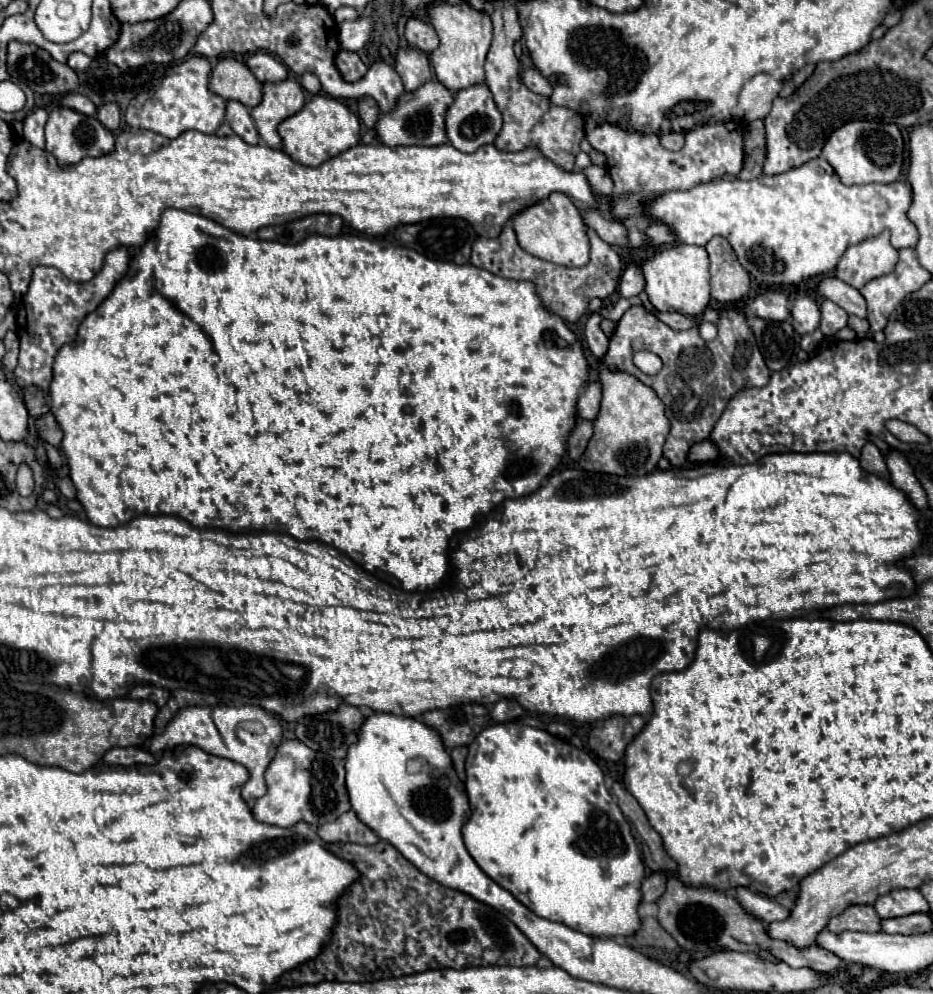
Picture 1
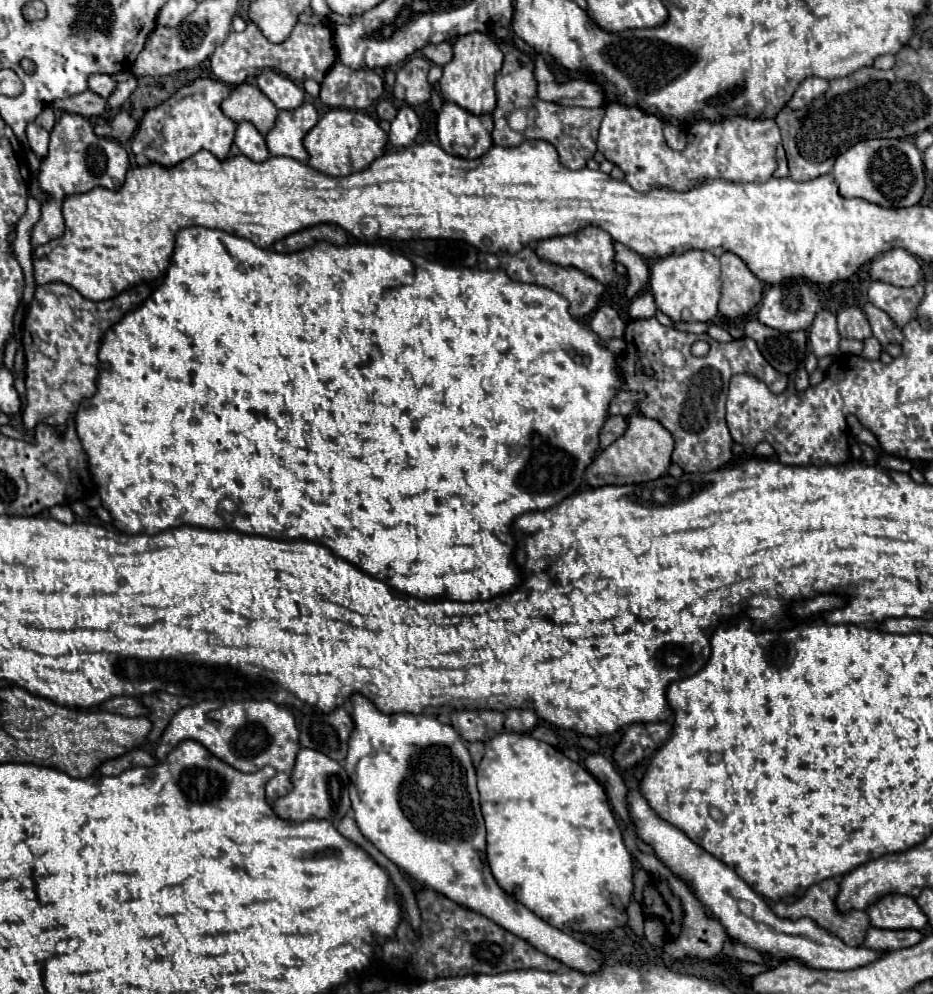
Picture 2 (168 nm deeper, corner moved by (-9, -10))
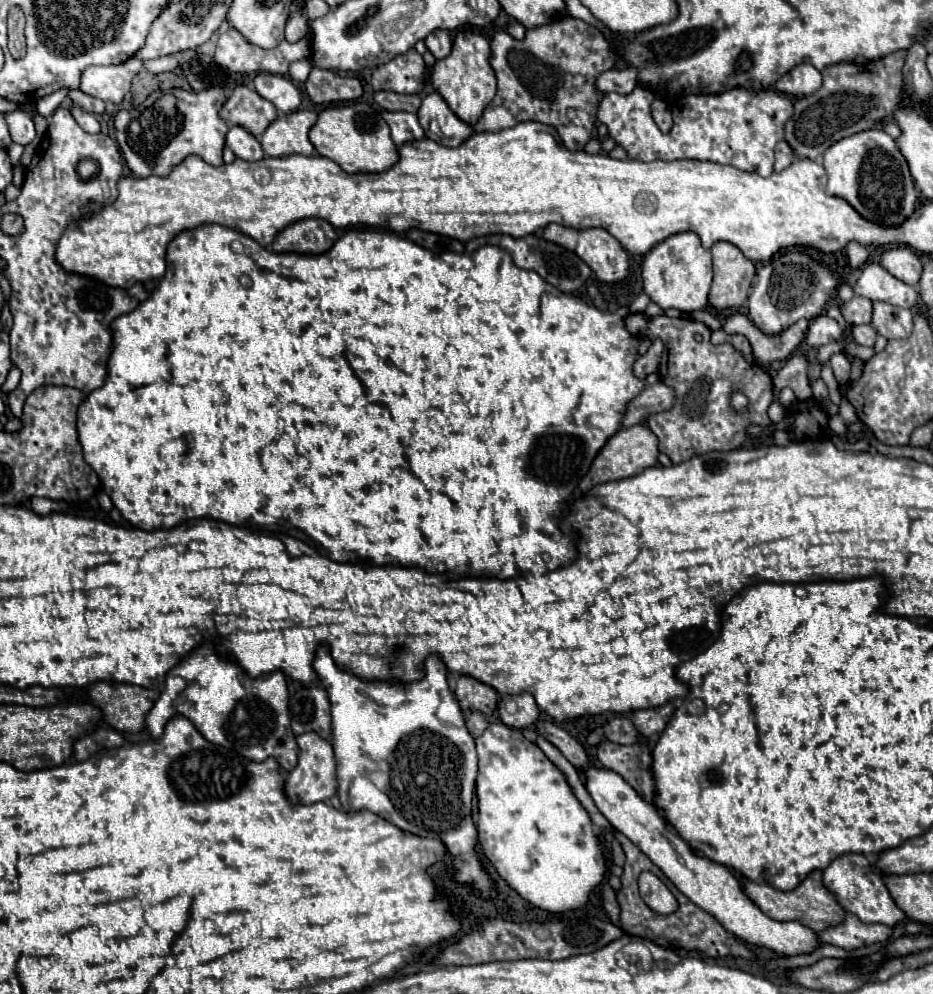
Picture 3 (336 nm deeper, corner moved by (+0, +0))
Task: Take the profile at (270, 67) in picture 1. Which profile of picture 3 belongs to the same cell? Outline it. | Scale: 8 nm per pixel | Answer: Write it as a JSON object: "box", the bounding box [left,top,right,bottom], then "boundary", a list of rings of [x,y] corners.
{"box":[253,73,301,113],"boundary":[[[259,73],[253,79],[255,91],[271,101],[281,113],[291,113],[297,111],[301,105],[301,95],[297,87],[283,75],[273,75],[273,73]]]}

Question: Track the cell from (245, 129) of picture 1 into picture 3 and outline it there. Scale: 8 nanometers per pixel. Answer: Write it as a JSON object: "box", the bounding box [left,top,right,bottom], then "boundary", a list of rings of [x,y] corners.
{"box":[227,125,263,161],"boundary":[[[231,125],[231,129],[227,131],[227,145],[239,159],[245,159],[245,161],[263,159],[261,143],[247,129],[243,129],[239,125]]]}

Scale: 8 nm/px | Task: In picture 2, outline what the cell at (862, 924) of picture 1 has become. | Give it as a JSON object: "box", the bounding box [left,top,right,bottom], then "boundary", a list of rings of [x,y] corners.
{"box":[770,877,870,947],"boundary":[[[830,877],[830,879],[824,879],[824,881],[816,883],[816,885],[812,885],[812,887],[804,893],[802,899],[794,901],[794,903],[790,903],[790,905],[784,905],[784,903],[780,901],[780,903],[774,903],[774,905],[770,905],[770,907],[772,907],[772,911],[774,911],[778,917],[782,917],[782,919],[784,919],[784,917],[786,917],[786,919],[810,917],[810,919],[814,919],[820,927],[824,927],[824,929],[828,929],[830,933],[838,935],[846,945],[858,947],[858,945],[864,941],[864,935],[866,935],[866,931],[868,931],[868,927],[870,927],[870,919],[868,919],[866,911],[856,911],[856,909],[850,909],[850,911],[846,911],[846,913],[838,911],[838,909],[836,909],[836,895],[838,895],[838,881]]]}

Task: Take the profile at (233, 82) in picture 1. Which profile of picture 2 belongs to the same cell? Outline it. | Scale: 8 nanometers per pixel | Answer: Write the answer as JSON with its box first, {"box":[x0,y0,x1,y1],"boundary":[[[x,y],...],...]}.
{"box":[222,83,278,135],"boundary":[[[242,83],[232,91],[232,95],[222,103],[222,111],[234,123],[252,123],[262,135],[272,129],[278,117],[278,109],[272,105],[272,101],[268,101],[258,87],[248,83]]]}

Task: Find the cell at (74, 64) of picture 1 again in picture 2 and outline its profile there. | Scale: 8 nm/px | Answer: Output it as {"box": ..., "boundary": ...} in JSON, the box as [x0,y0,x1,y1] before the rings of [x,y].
{"box":[88,75,116,99],"boundary":[[[92,75],[88,79],[88,85],[90,85],[90,91],[94,91],[104,99],[108,99],[116,91],[116,81],[110,75]]]}

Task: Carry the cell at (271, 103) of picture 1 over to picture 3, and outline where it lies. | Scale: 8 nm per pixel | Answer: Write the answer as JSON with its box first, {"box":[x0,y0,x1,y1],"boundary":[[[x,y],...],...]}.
{"box":[261,109,317,157],"boundary":[[[299,109],[293,113],[281,113],[261,135],[261,145],[265,155],[283,157],[291,153],[313,155],[313,145],[307,137],[309,129],[317,121],[315,111]]]}

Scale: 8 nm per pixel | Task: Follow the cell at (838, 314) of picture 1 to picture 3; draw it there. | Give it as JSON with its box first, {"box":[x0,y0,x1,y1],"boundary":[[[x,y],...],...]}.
{"box":[839,295,873,325],"boundary":[[[855,295],[853,299],[839,303],[839,309],[841,309],[841,315],[845,317],[845,321],[849,325],[861,325],[861,323],[871,321],[873,305],[871,305],[869,299],[865,299],[861,295]]]}

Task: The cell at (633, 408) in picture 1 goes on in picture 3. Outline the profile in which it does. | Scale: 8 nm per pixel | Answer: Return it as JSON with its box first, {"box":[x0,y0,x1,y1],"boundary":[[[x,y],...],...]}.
{"box":[579,425,659,491],"boundary":[[[633,425],[633,427],[627,427],[627,429],[619,429],[615,435],[609,437],[605,447],[593,459],[589,473],[579,483],[581,491],[589,491],[597,483],[607,483],[607,481],[615,481],[615,479],[633,477],[633,475],[641,473],[643,469],[657,465],[657,457],[659,457],[659,447],[657,445],[659,445],[659,441],[647,425]]]}

